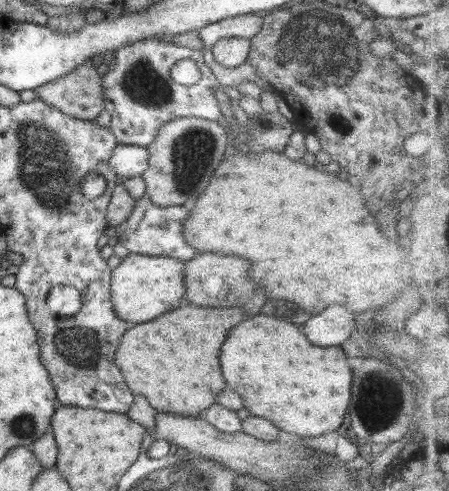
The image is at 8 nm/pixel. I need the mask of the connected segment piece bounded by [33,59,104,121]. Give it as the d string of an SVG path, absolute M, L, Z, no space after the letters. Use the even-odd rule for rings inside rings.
M84 60L69 74L34 88L36 98L77 120L94 120L104 110L100 77L91 60Z

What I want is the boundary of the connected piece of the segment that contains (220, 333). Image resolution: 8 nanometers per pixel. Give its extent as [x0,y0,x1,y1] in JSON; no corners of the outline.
[114,303,241,418]

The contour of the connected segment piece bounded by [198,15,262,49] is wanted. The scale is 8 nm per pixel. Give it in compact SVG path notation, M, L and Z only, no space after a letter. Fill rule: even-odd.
M252 15L229 17L211 24L206 24L198 30L201 47L210 49L218 38L250 39L260 31L261 18Z

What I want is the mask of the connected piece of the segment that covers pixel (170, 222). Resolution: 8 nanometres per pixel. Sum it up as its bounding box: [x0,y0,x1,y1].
[113,197,197,261]

